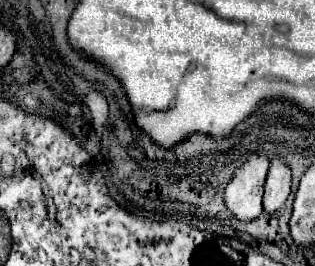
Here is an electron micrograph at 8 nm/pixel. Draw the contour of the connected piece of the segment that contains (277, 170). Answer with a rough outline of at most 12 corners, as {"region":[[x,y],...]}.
{"region":[[274,159],[264,187],[264,213],[282,211],[290,169]]}

